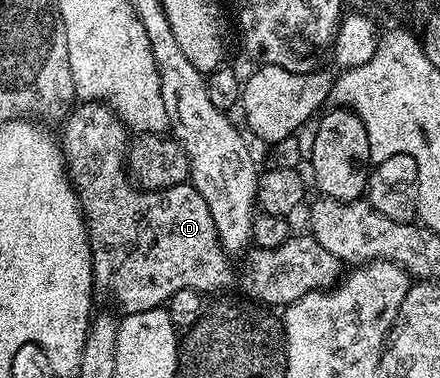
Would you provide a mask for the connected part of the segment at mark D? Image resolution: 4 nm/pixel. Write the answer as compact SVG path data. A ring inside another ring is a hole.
M79 102L67 114L61 127L60 142L62 153L66 156L66 173L86 218L94 286L122 310L123 316L153 312L169 303L172 293L180 293L180 289L209 293L225 285L230 275L230 265L226 261L228 255L222 250L212 213L208 213L208 205L193 183L187 181L159 191L143 191L135 186L128 178L126 165L128 128L106 103Z

